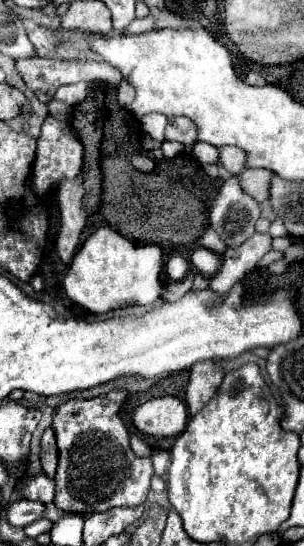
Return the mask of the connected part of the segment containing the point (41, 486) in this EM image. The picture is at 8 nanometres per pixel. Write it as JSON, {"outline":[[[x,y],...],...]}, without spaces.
{"outline":[[[40,474],[36,478],[20,478],[22,496],[28,500],[38,500],[42,504],[48,504],[54,500],[54,480]]]}

